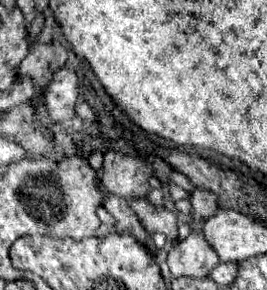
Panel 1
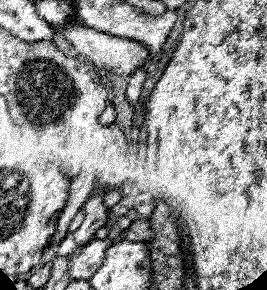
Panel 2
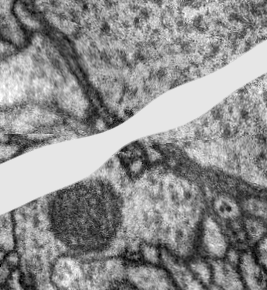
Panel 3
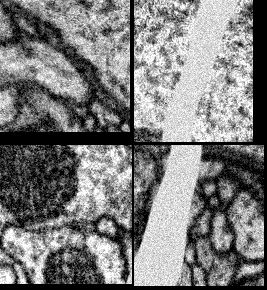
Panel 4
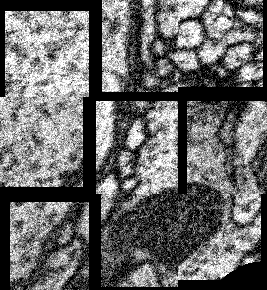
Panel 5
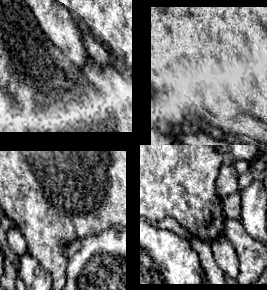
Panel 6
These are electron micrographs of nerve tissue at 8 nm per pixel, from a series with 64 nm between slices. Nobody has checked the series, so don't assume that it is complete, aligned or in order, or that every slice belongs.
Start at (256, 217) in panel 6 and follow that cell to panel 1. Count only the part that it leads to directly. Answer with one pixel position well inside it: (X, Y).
(193, 257)

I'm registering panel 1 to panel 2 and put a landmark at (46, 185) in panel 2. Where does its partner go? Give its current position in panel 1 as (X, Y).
(116, 255)

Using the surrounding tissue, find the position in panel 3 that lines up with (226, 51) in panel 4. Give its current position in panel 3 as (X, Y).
(220, 51)

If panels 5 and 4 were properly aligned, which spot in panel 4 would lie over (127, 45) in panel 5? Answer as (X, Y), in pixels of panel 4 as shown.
(238, 149)

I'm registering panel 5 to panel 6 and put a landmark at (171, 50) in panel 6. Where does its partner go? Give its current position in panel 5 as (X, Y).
(29, 124)

